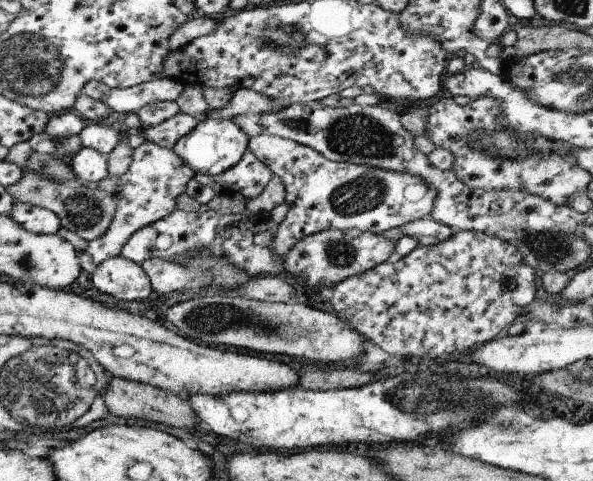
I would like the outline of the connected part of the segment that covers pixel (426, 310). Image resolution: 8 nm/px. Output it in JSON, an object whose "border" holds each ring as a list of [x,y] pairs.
{"border":[[[461,231],[456,232],[451,238],[447,238],[445,242],[441,242],[437,246],[418,245],[417,248],[414,248],[407,256],[403,256],[403,258],[382,262],[371,268],[371,270],[359,274],[359,276],[346,278],[331,290],[330,302],[333,310],[335,310],[335,314],[339,318],[343,318],[345,322],[349,322],[361,336],[364,336],[366,340],[373,344],[377,344],[381,350],[385,350],[390,355],[395,354],[399,358],[407,359],[412,356],[419,356],[425,362],[439,360],[439,358],[451,360],[451,356],[457,352],[471,351],[471,348],[475,348],[479,344],[486,344],[489,340],[497,338],[505,332],[510,324],[515,322],[515,318],[522,315],[525,306],[535,300],[535,294],[537,294],[537,284],[535,284],[536,274],[536,270],[533,270],[529,264],[525,264],[521,252],[513,244],[509,244],[509,242],[505,242],[505,240],[501,240],[501,238],[497,238],[496,236],[487,236],[487,233],[484,232]]]}

